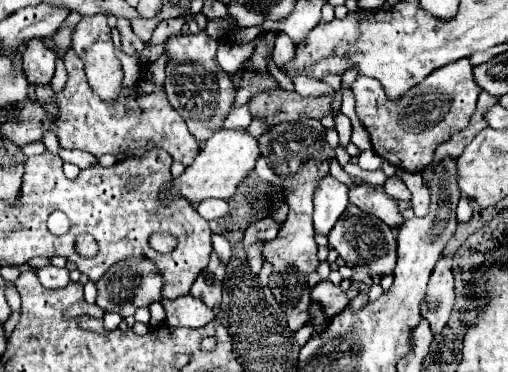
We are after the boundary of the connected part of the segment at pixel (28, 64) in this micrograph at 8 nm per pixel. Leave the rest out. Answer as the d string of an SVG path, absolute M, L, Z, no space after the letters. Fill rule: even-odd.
M32 38L28 42L22 54L22 62L24 62L24 72L30 84L40 84L40 86L50 84L56 68L56 56L52 50L44 46L40 38Z

